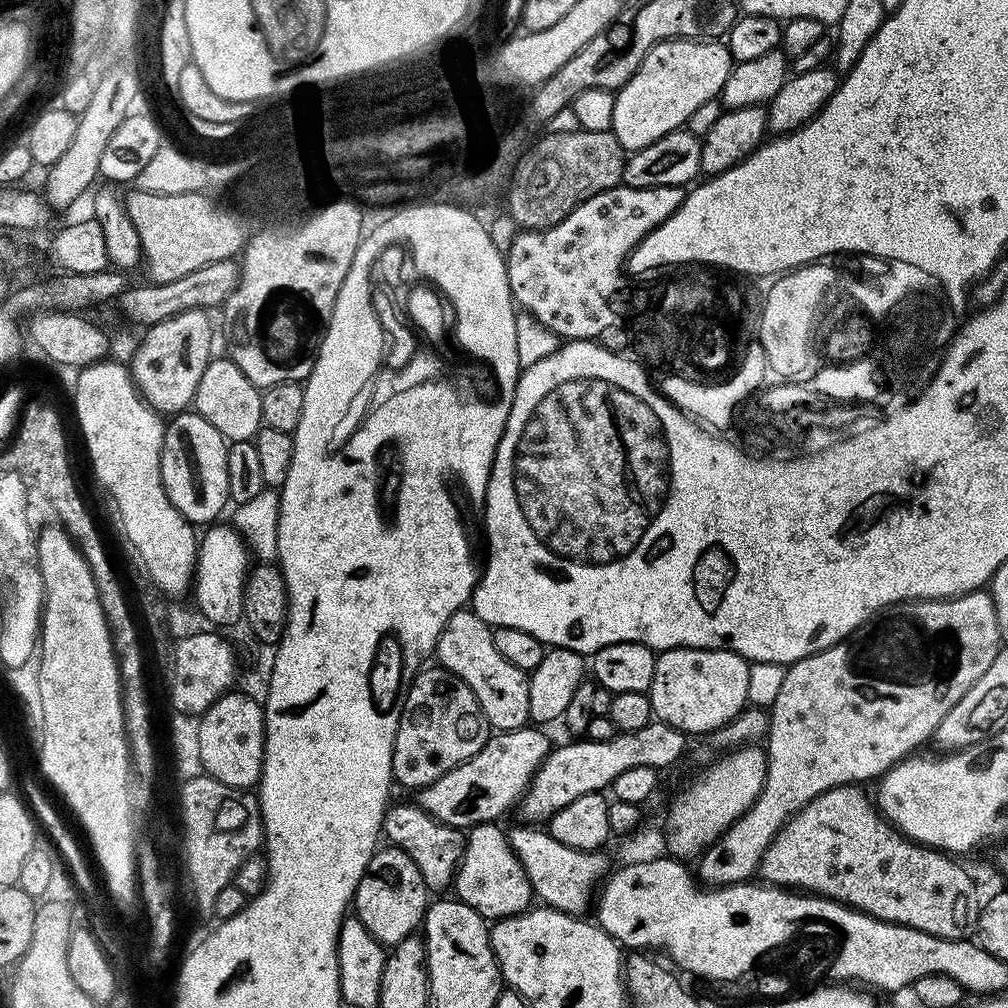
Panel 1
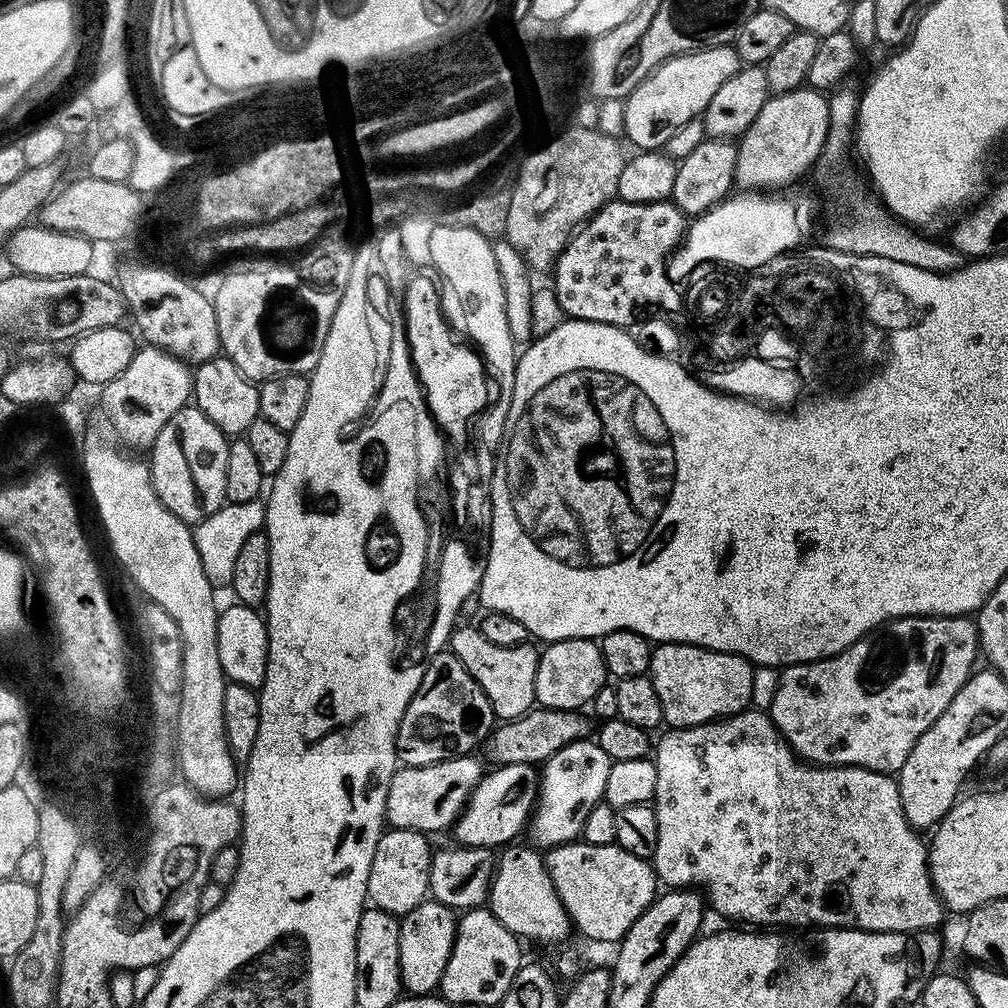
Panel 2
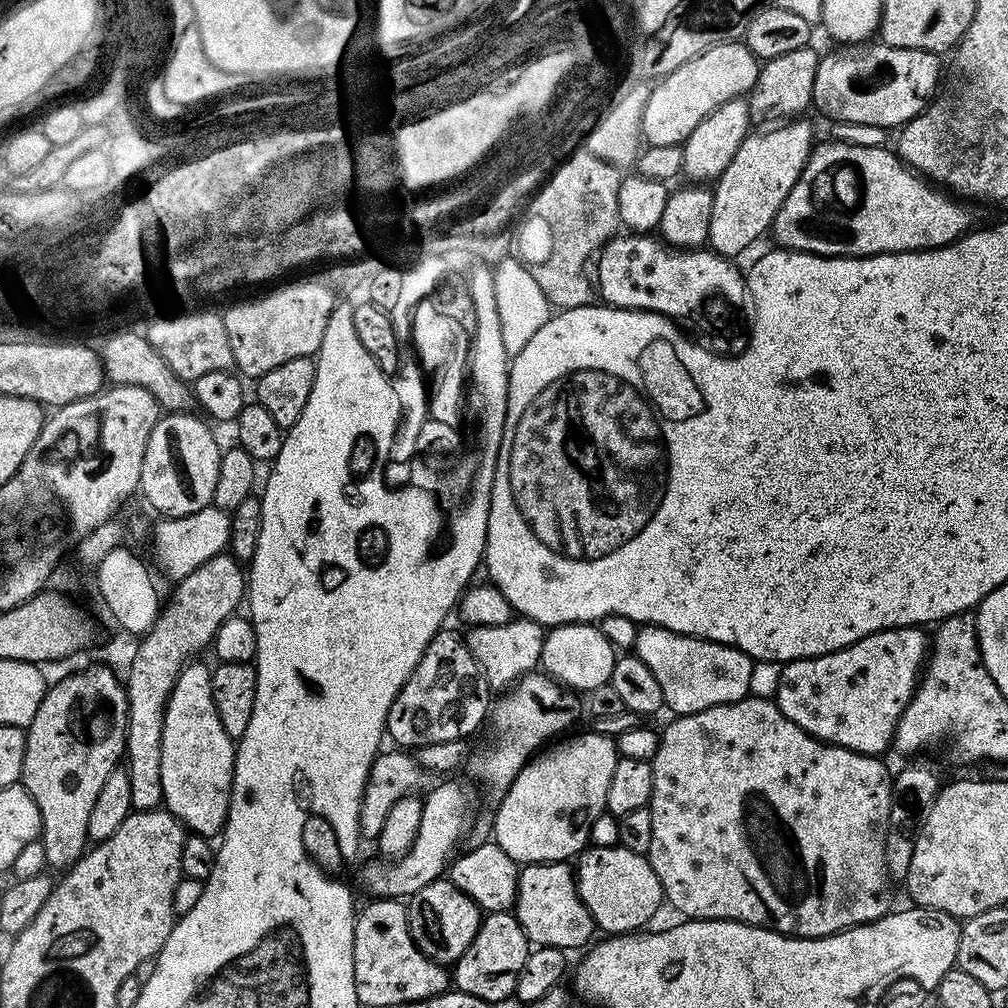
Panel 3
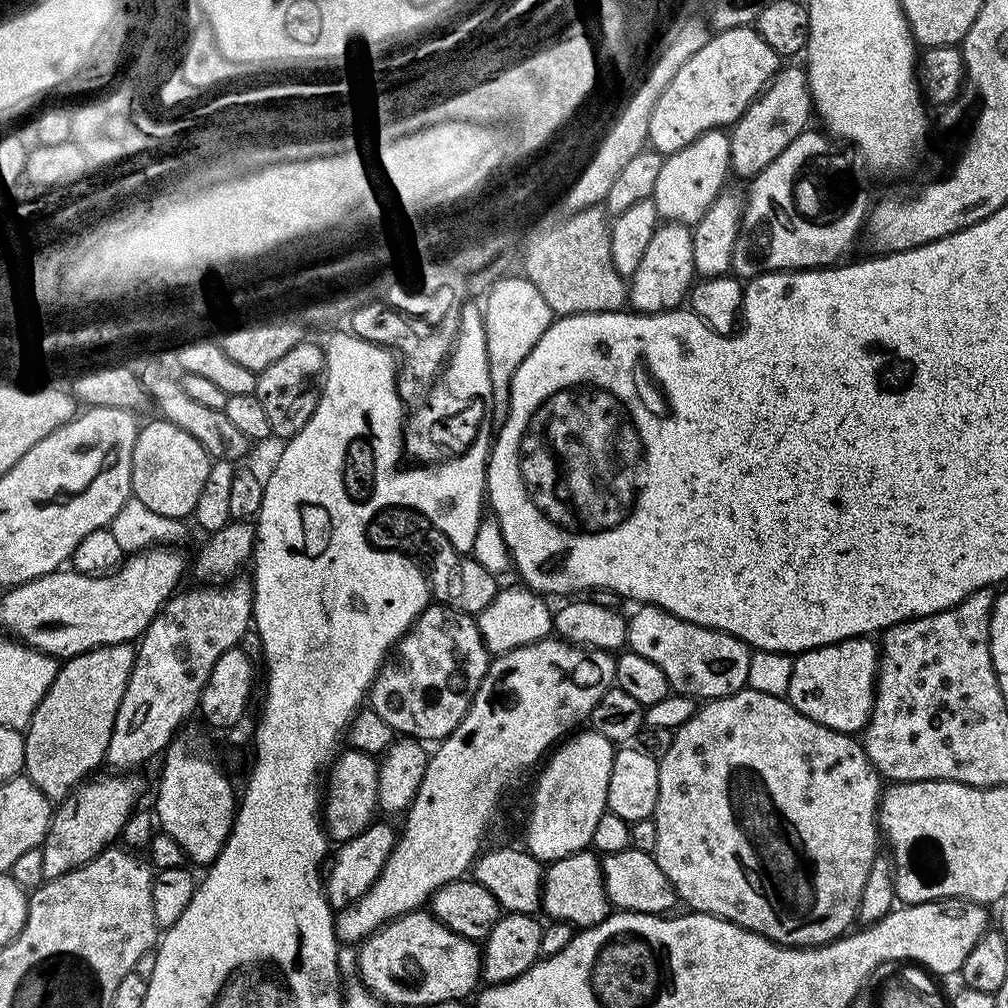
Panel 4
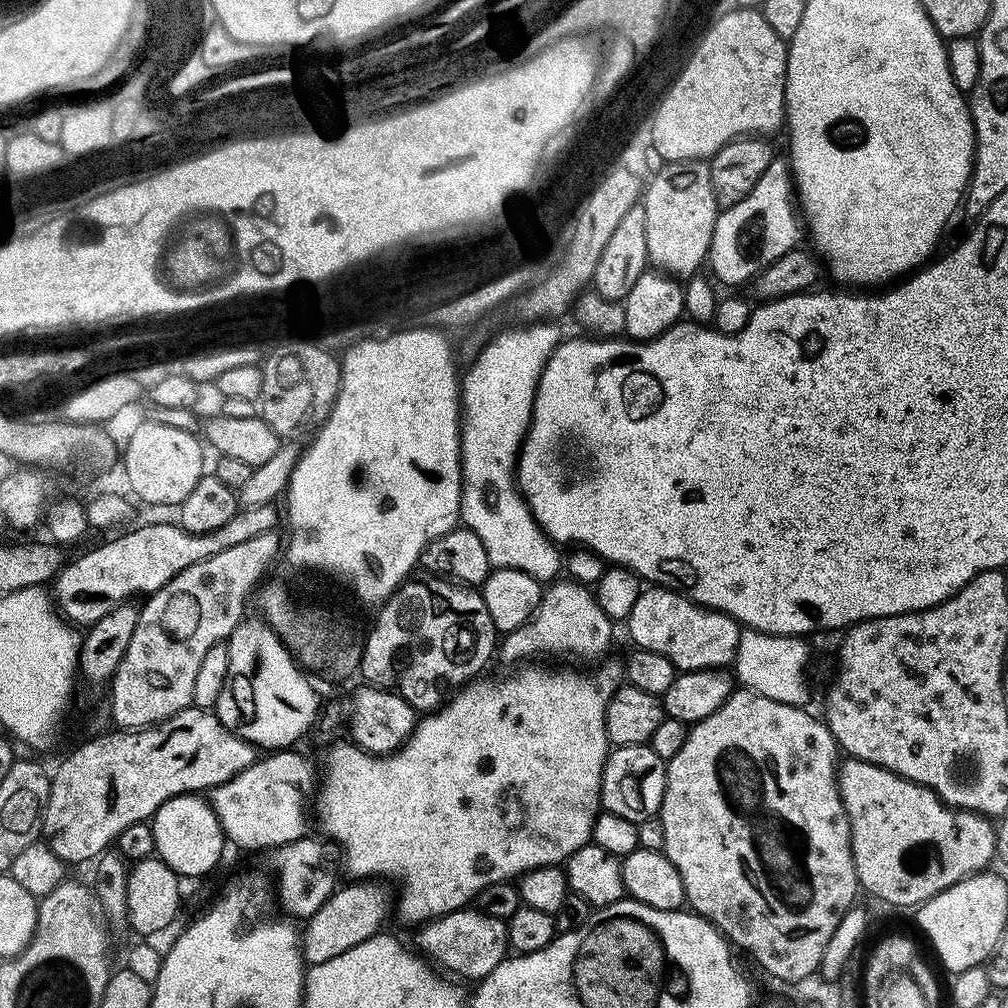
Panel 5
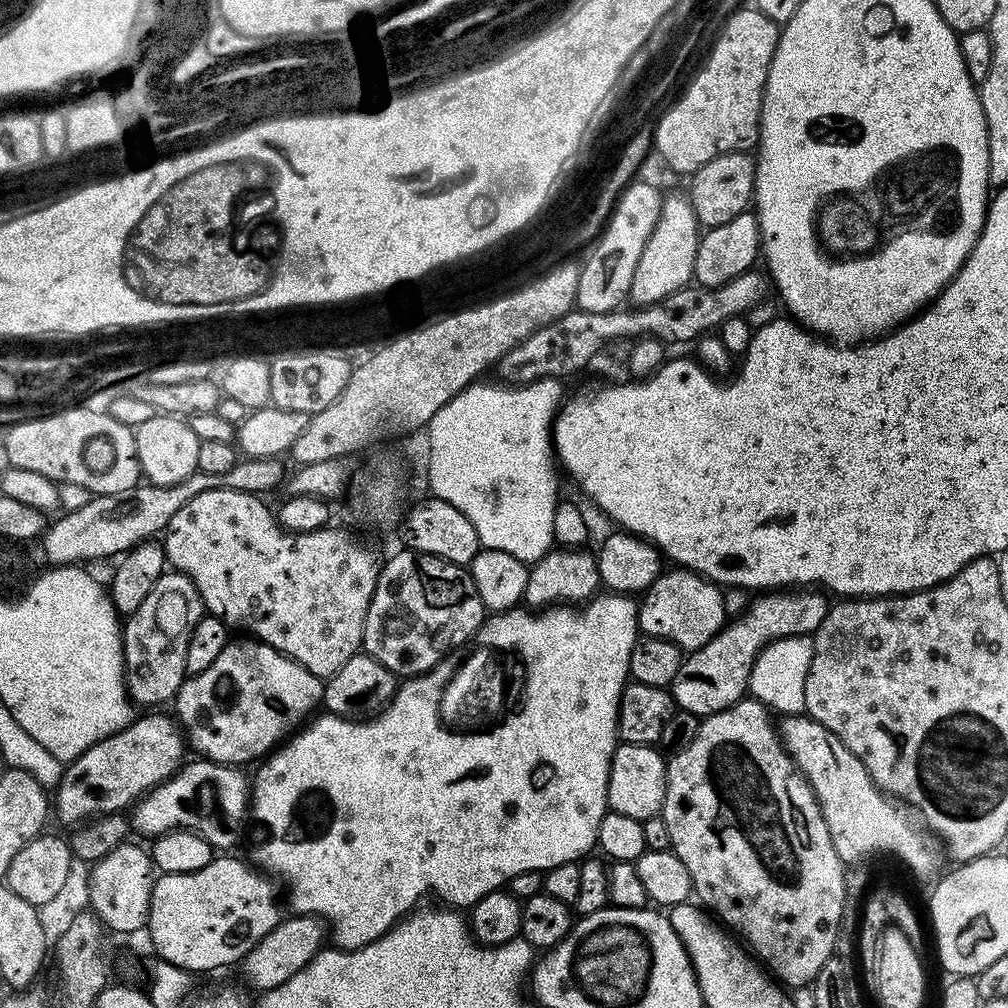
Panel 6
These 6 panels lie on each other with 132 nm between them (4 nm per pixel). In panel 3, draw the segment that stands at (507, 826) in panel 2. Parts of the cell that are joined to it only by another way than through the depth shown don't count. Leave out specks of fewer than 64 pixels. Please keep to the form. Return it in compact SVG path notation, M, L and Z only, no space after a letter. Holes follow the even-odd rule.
M454 778L445 779L448 780L445 784L438 785L429 796L423 797L422 822L418 822L418 834L407 854L397 856L391 862L375 858L361 870L360 880L365 890L372 892L368 894L376 898L407 898L445 875L454 853L461 847L460 839L463 836L465 839L469 831L468 819L476 808L477 785L467 779L450 779Z

